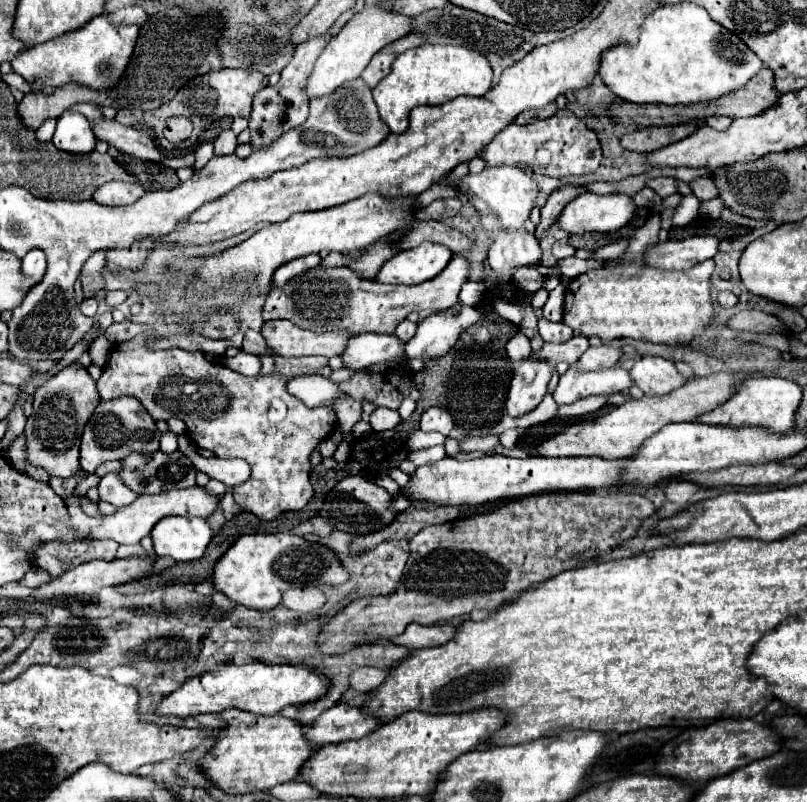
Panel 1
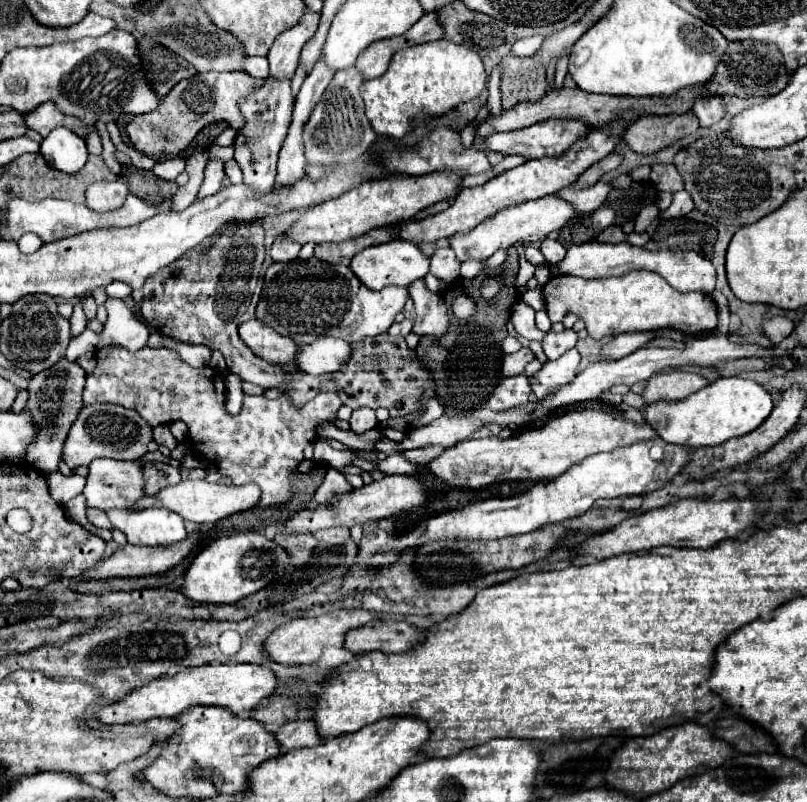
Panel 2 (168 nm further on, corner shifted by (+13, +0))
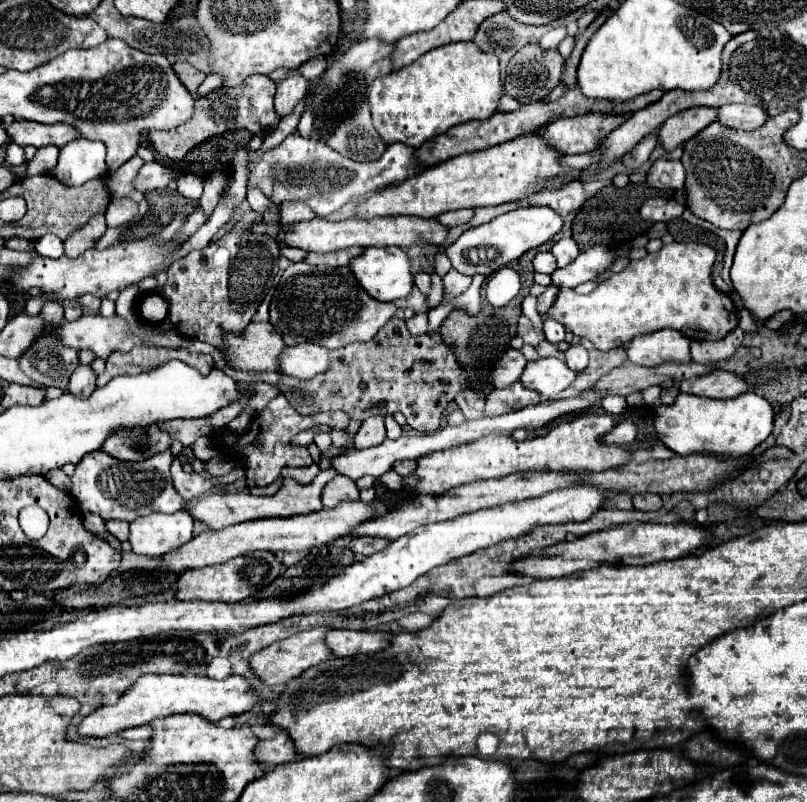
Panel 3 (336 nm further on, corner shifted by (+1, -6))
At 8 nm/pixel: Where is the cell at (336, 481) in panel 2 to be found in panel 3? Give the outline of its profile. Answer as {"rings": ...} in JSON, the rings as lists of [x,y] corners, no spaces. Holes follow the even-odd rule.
{"rings":[[[335,476],[333,480],[329,480],[321,496],[325,508],[333,508],[343,500],[357,500],[357,498],[359,498],[359,488],[347,476]]]}

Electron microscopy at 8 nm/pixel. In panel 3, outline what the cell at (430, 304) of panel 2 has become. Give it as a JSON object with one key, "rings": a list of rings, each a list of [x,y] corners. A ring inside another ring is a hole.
{"rings":[[[419,270],[415,274],[415,286],[423,292],[423,296],[429,296],[429,292],[431,292],[431,276],[427,272]]]}

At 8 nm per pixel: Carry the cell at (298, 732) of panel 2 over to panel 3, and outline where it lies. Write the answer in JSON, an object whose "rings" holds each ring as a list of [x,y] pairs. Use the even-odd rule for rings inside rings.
{"rings":[[[287,732],[277,734],[273,740],[263,740],[255,748],[255,760],[267,766],[295,762],[297,758],[299,758],[299,752]]]}

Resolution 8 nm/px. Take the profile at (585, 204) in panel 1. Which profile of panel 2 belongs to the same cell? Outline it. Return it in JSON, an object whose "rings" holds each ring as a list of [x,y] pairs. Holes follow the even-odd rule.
{"rings":[[[557,196],[537,198],[537,200],[531,200],[531,202],[525,202],[525,204],[519,204],[515,208],[507,208],[507,210],[499,212],[497,216],[481,222],[477,228],[473,228],[467,234],[451,236],[449,238],[449,246],[455,252],[455,258],[459,262],[465,262],[465,260],[485,260],[495,250],[509,248],[515,242],[533,244],[537,240],[543,240],[549,232],[561,230],[563,224],[567,224],[575,214],[577,214],[577,210],[573,206],[569,206],[569,202],[559,200]]]}

